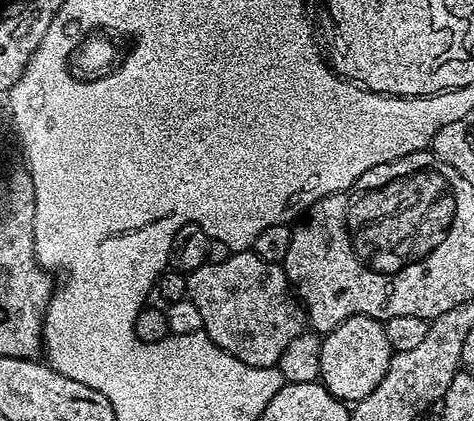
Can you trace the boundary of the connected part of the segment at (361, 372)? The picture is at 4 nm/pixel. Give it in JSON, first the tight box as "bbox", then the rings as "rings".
{"bbox":[319,315,393,403],"rings":[[[358,315],[346,319],[334,331],[323,334],[321,340],[321,371],[319,380],[339,401],[355,403],[366,399],[382,375],[390,367],[393,352],[390,342],[386,340],[383,324],[374,317]]]}

